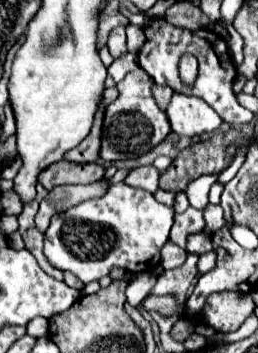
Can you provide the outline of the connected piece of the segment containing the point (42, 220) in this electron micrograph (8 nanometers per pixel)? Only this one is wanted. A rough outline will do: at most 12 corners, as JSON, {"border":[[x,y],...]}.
{"border":[[106,181],[52,187],[40,201],[36,229],[80,201],[100,197]]}

